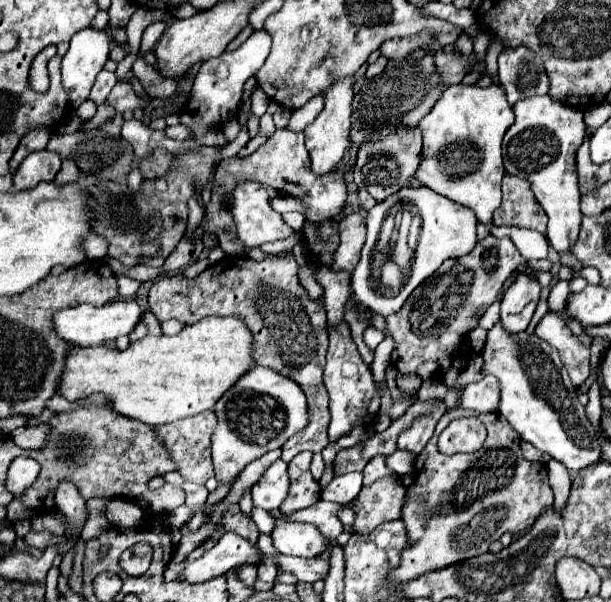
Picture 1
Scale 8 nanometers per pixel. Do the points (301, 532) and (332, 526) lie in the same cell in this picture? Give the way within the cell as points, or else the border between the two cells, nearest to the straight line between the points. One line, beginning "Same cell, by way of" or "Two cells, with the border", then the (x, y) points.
Two cells, with the border (274, 518), (285, 519), (285, 521), (312, 523), (319, 529), (321, 535), (326, 537), (331, 543)

